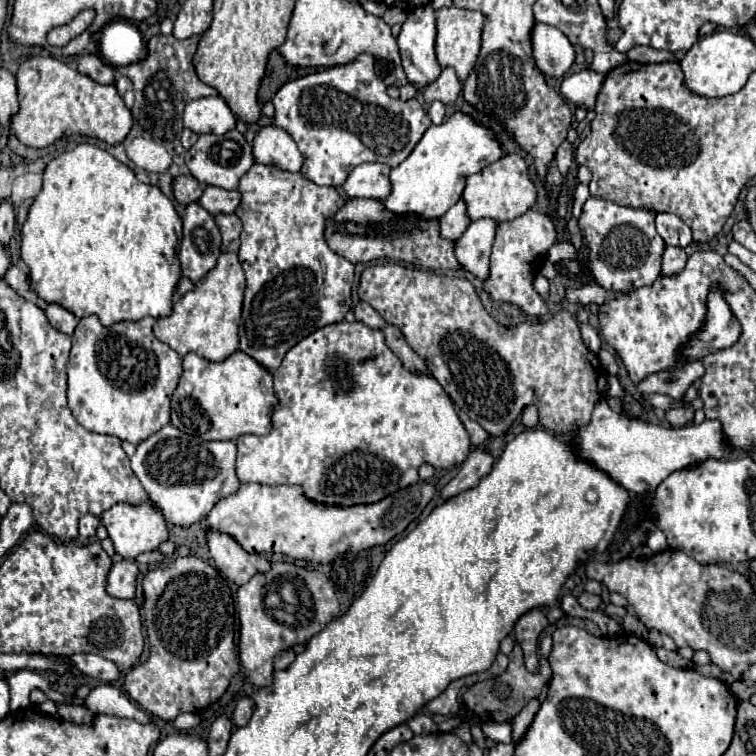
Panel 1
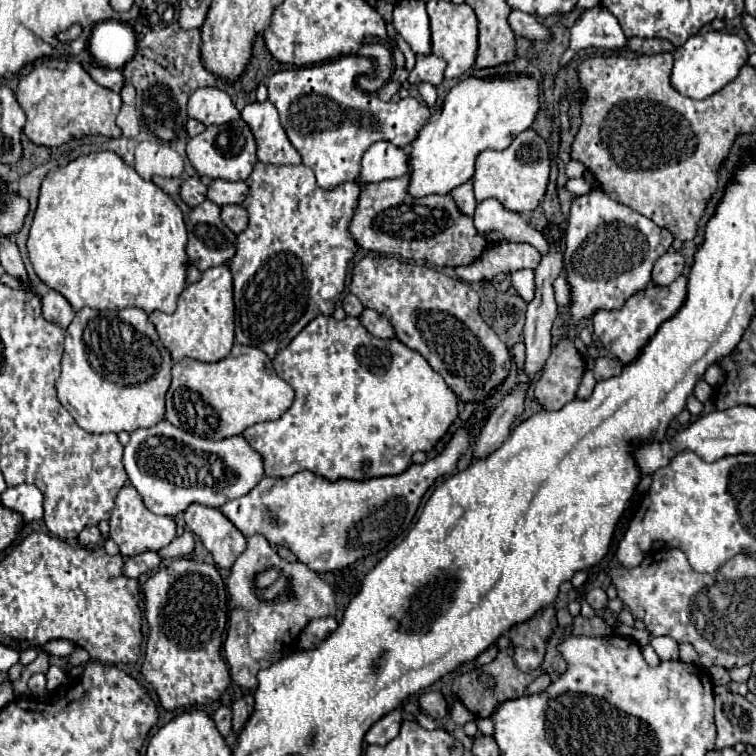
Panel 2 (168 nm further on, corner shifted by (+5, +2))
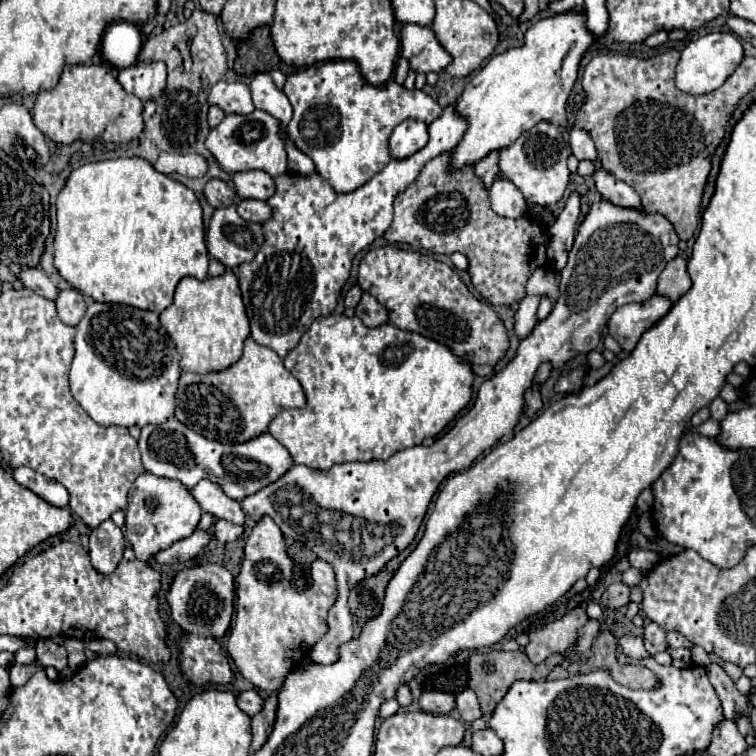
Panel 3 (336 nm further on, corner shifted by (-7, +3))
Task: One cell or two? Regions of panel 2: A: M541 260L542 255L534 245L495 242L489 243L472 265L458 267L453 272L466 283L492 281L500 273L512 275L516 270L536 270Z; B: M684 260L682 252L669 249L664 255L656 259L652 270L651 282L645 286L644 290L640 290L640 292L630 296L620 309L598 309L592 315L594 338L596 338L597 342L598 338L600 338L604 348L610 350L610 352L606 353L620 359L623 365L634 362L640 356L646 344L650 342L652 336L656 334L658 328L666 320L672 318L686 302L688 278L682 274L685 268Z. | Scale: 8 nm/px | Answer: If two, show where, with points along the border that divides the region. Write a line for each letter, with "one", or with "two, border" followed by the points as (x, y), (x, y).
A: one
B: two, border (682, 274), (667, 285), (659, 285), (651, 281)

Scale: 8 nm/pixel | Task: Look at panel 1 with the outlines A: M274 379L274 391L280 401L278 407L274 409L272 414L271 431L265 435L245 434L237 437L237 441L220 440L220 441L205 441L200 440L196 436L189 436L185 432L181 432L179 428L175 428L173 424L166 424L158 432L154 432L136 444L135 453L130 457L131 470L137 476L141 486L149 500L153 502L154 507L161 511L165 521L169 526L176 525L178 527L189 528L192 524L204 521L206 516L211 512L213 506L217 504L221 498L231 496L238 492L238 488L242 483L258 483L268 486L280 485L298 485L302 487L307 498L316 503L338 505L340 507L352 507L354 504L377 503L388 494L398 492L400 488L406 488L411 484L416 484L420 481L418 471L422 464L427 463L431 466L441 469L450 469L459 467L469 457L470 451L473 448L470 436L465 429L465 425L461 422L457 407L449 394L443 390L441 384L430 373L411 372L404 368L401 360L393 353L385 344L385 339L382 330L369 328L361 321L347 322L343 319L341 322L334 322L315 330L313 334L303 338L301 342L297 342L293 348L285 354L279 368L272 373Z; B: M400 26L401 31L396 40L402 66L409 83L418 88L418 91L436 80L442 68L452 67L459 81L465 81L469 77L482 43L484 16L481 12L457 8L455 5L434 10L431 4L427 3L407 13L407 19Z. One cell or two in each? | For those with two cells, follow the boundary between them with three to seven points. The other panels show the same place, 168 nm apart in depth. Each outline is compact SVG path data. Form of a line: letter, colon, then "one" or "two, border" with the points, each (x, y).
A: two, border (236, 441), (235, 470), (237, 479), (241, 483)
B: two, border (435, 10), (436, 36), (434, 50), (436, 60), (441, 68)

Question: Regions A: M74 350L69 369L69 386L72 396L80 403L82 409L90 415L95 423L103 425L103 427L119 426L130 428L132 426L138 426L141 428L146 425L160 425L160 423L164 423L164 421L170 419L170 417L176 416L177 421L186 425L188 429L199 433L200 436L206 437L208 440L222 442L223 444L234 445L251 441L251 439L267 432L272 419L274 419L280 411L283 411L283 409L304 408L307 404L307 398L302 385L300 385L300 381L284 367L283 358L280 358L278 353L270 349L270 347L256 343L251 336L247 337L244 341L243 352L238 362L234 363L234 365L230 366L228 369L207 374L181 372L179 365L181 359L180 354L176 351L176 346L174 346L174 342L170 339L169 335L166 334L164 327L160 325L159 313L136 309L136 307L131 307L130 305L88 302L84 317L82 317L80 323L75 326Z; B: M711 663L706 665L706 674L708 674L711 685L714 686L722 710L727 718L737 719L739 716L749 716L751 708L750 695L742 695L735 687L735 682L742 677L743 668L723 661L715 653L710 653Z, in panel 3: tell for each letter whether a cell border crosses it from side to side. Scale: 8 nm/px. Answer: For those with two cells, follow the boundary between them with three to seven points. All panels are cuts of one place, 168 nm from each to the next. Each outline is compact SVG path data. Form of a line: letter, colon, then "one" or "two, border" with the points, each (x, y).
A: two, border (181, 372), (174, 393), (175, 415)
B: two, border (711, 663), (713, 661), (716, 662), (735, 681)

